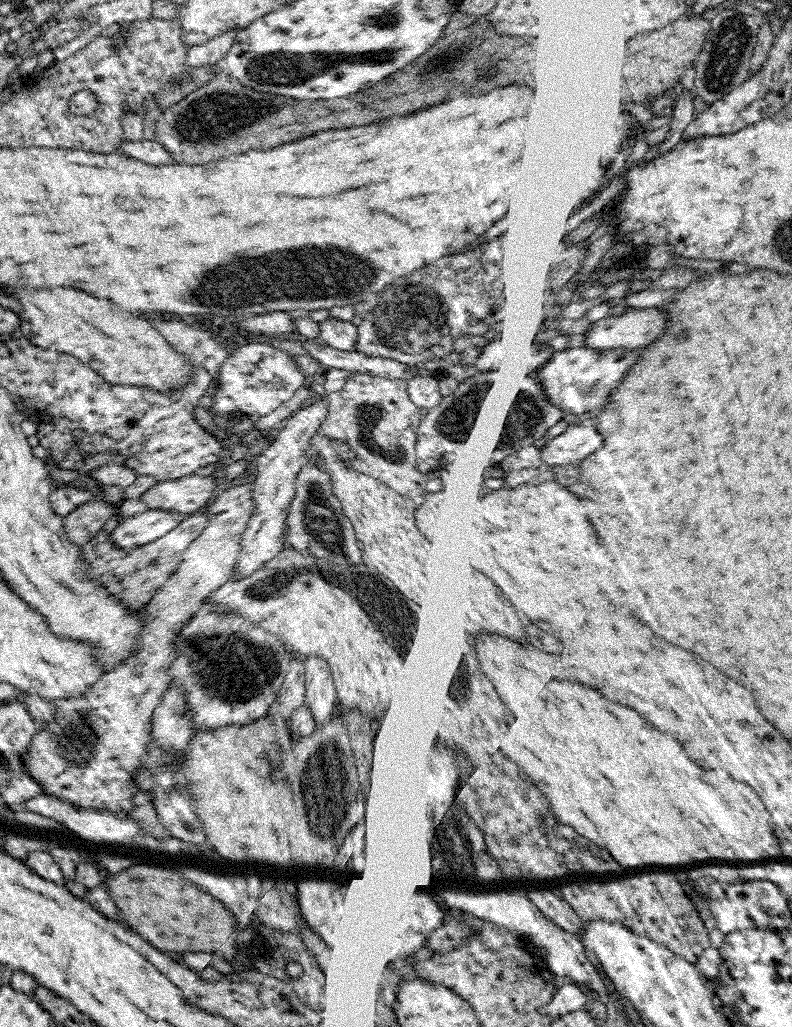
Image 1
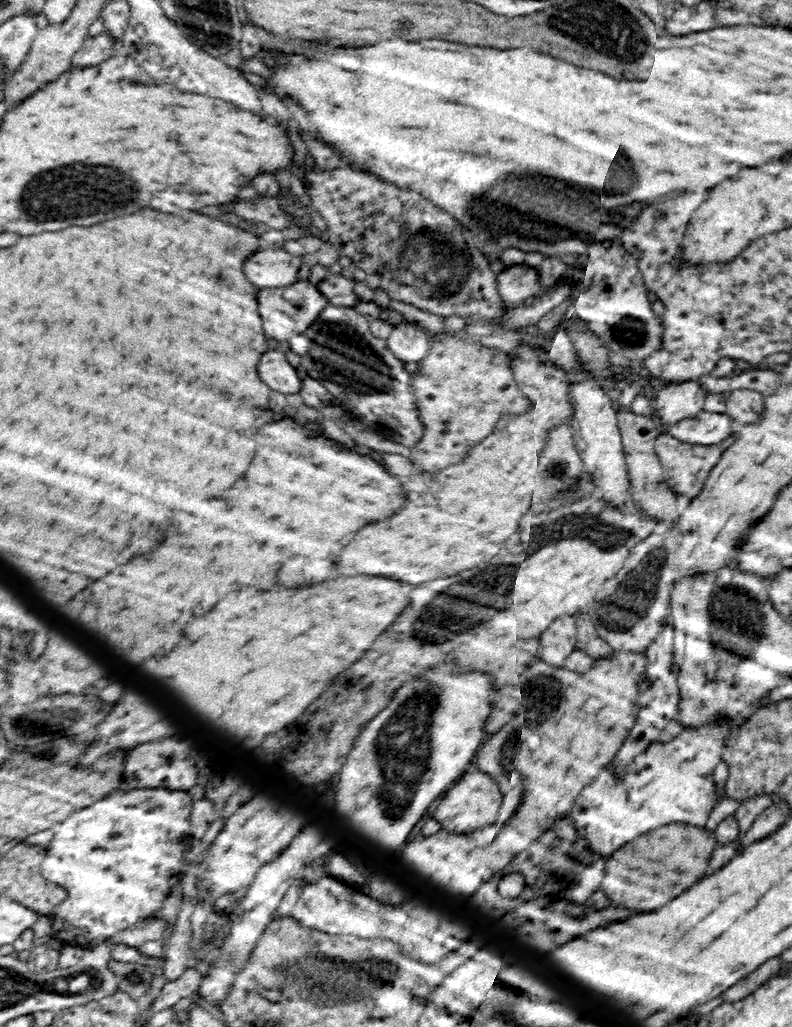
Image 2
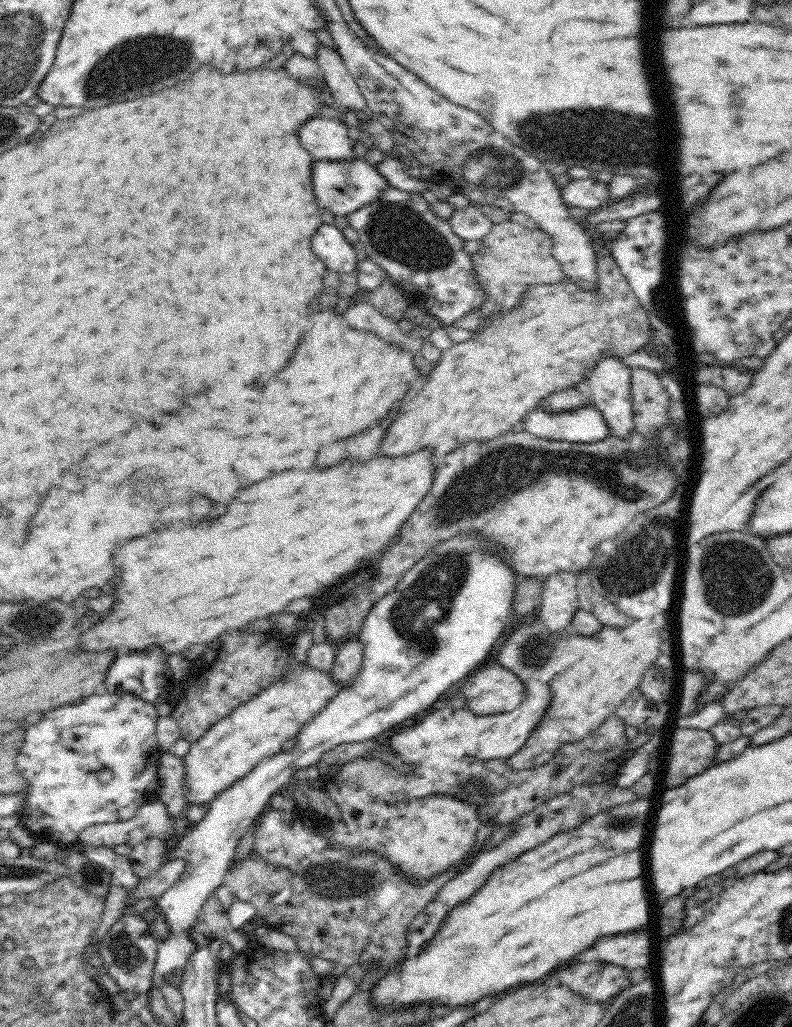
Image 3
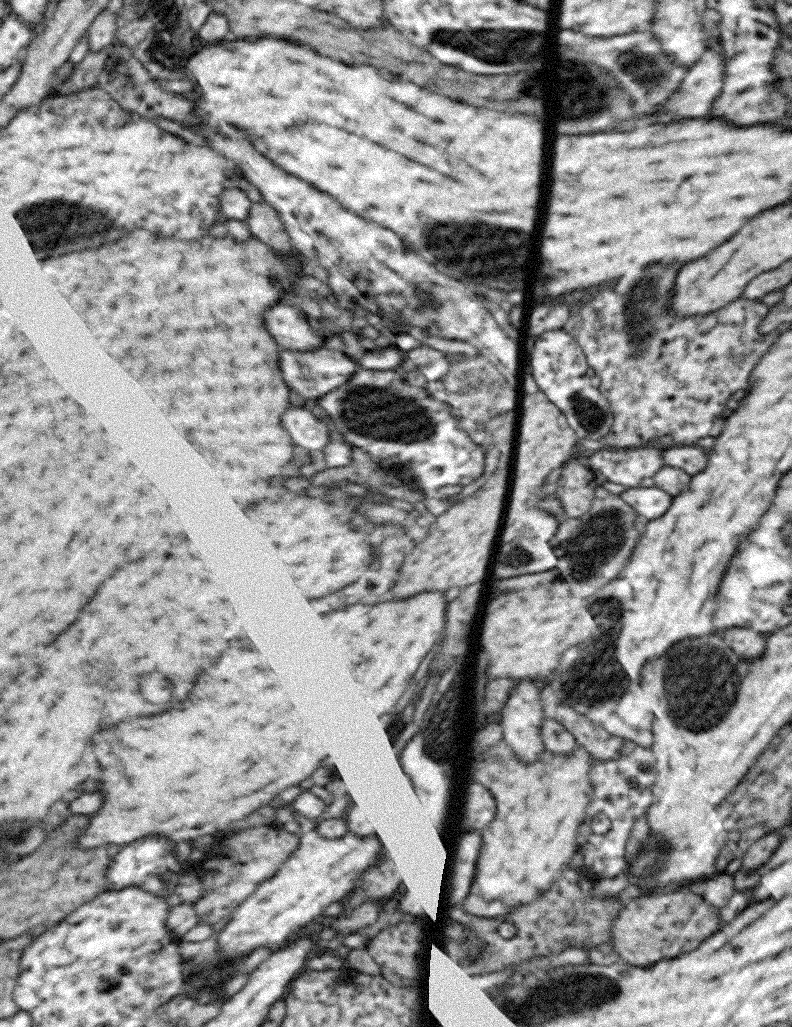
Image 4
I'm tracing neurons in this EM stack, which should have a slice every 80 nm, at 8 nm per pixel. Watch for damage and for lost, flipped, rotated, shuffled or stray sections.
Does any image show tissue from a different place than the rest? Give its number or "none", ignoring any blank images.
none

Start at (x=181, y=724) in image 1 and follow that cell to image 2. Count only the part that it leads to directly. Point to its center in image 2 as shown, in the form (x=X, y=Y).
(x=656, y=708)

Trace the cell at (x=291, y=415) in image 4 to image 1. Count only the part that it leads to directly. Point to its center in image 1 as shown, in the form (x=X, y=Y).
(x=575, y=444)

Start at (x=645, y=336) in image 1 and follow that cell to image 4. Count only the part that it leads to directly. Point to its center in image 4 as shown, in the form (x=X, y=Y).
(x=288, y=328)

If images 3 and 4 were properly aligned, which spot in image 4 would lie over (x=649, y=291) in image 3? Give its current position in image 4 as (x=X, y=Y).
(x=562, y=402)

